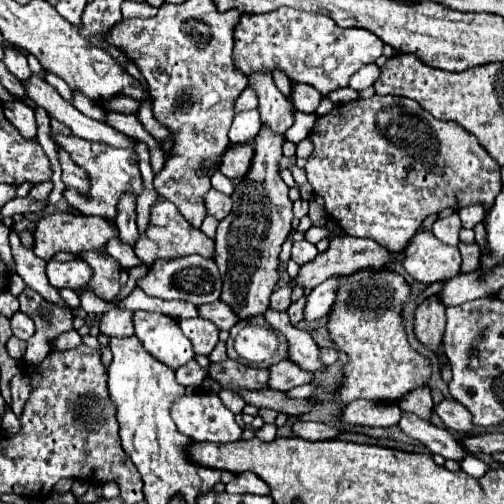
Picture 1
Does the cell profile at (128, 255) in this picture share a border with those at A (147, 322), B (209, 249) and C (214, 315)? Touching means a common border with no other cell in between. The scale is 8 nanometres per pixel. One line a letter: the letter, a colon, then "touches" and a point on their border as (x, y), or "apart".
A: apart
B: touches (135, 254)
C: apart

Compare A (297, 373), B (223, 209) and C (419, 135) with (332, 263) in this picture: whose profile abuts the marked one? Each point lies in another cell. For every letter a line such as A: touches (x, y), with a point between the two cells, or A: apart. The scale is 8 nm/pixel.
A: apart
B: apart
C: touches (374, 241)

